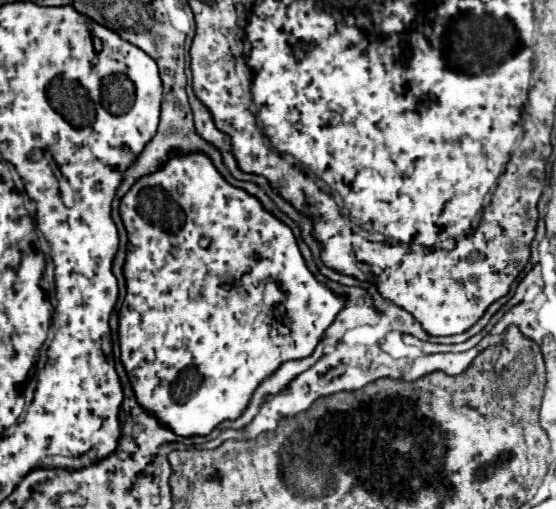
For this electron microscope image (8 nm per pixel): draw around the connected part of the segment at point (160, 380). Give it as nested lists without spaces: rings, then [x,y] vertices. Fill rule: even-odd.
[[[190,153],[188,157],[172,155],[168,165],[164,165],[164,169],[160,169],[160,173],[152,173],[152,177],[142,177],[122,197],[120,215],[124,221],[124,227],[128,227],[128,253],[126,253],[124,275],[126,275],[128,285],[130,285],[126,301],[120,309],[120,329],[118,329],[120,351],[122,351],[120,359],[122,359],[124,369],[130,373],[130,383],[132,383],[134,395],[140,401],[140,405],[144,405],[144,409],[148,409],[150,413],[156,413],[156,417],[160,417],[160,421],[164,425],[168,425],[176,435],[182,435],[182,437],[208,435],[218,423],[240,417],[242,411],[246,409],[254,389],[268,375],[272,375],[280,367],[280,363],[310,355],[314,345],[322,337],[322,333],[332,325],[332,321],[336,319],[336,315],[344,307],[344,299],[336,297],[332,291],[328,291],[310,273],[310,269],[306,267],[306,263],[300,255],[300,249],[298,249],[298,243],[294,239],[292,229],[286,227],[284,223],[280,223],[270,213],[266,213],[256,197],[226,183],[226,179],[216,171],[212,161],[208,157],[204,157],[202,153]],[[204,237],[210,239],[208,247],[198,245],[200,239],[204,239]],[[250,359],[256,359],[256,369],[250,369]],[[240,373],[246,373],[244,381],[242,381]]]

